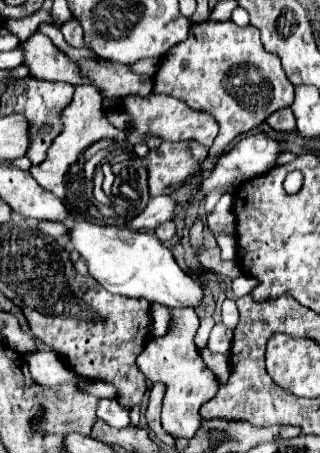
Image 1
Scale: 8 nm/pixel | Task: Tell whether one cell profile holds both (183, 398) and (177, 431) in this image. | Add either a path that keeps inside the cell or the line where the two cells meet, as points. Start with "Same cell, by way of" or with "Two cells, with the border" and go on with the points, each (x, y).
Same cell, by way of (173, 425)

